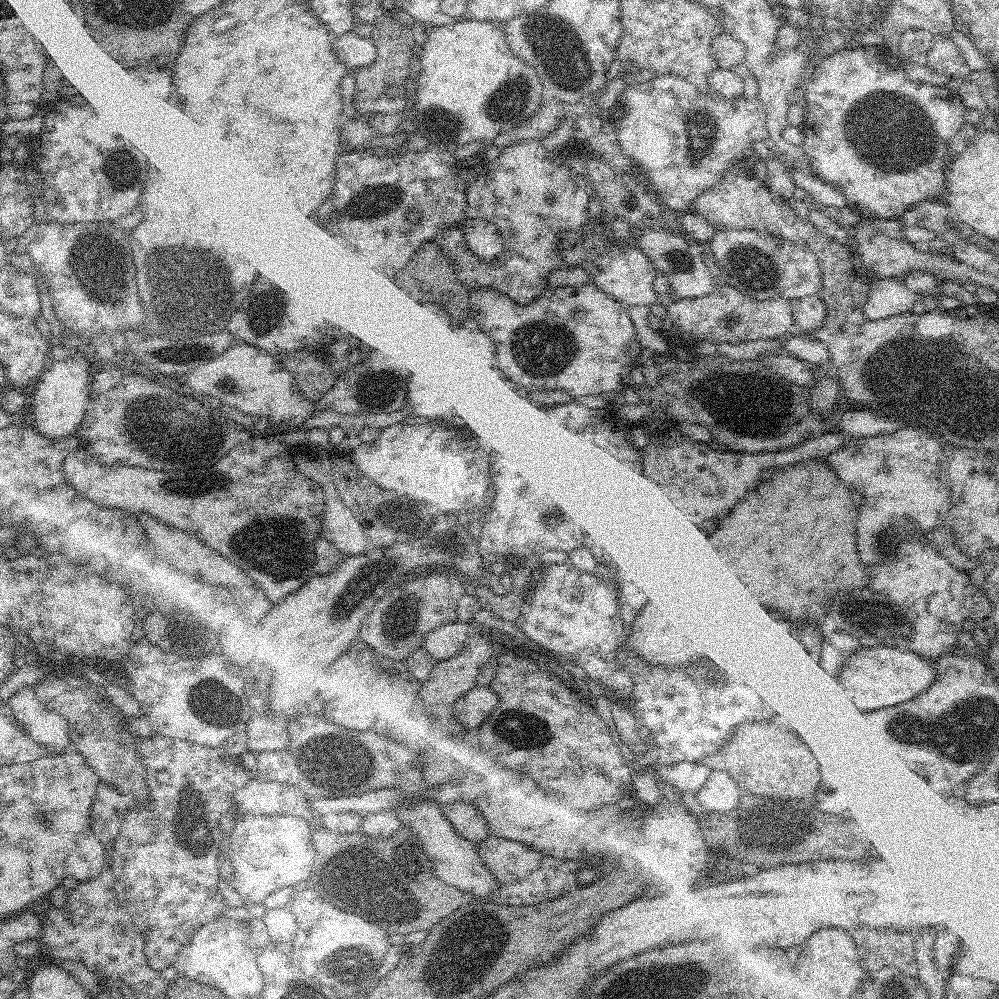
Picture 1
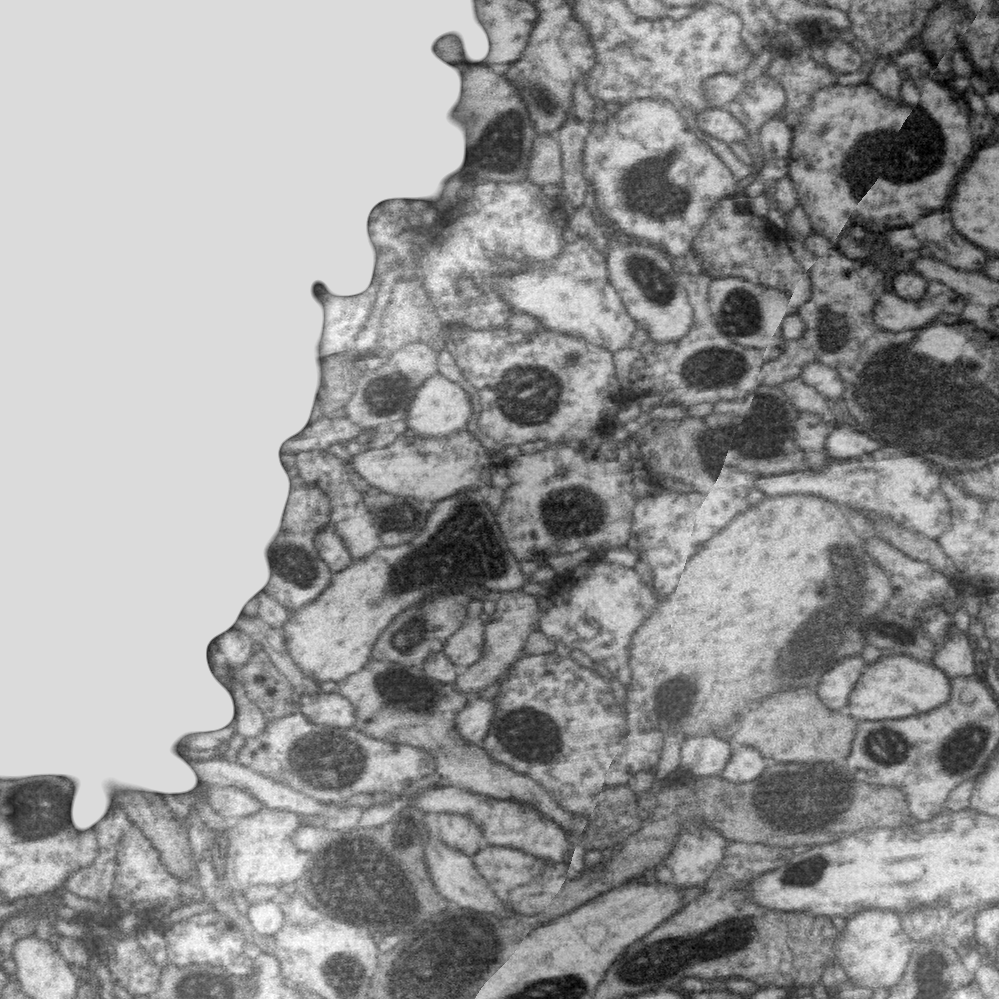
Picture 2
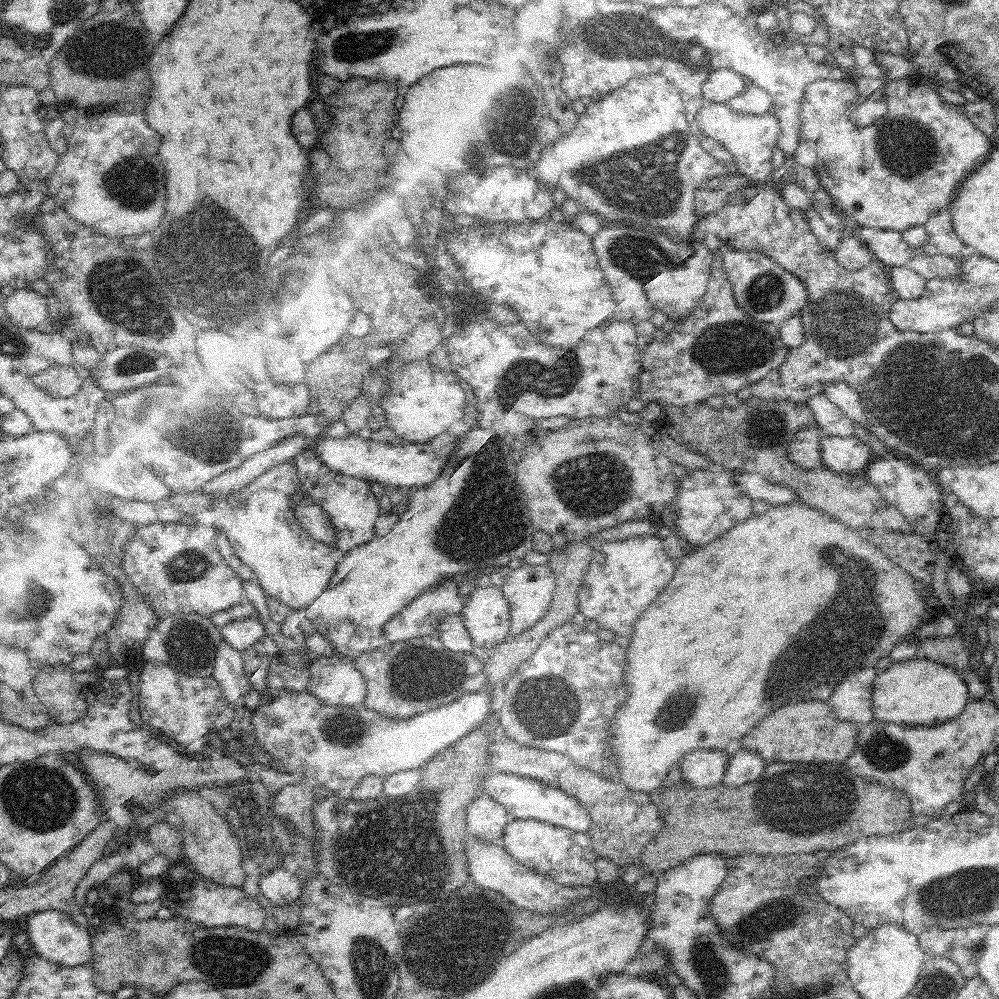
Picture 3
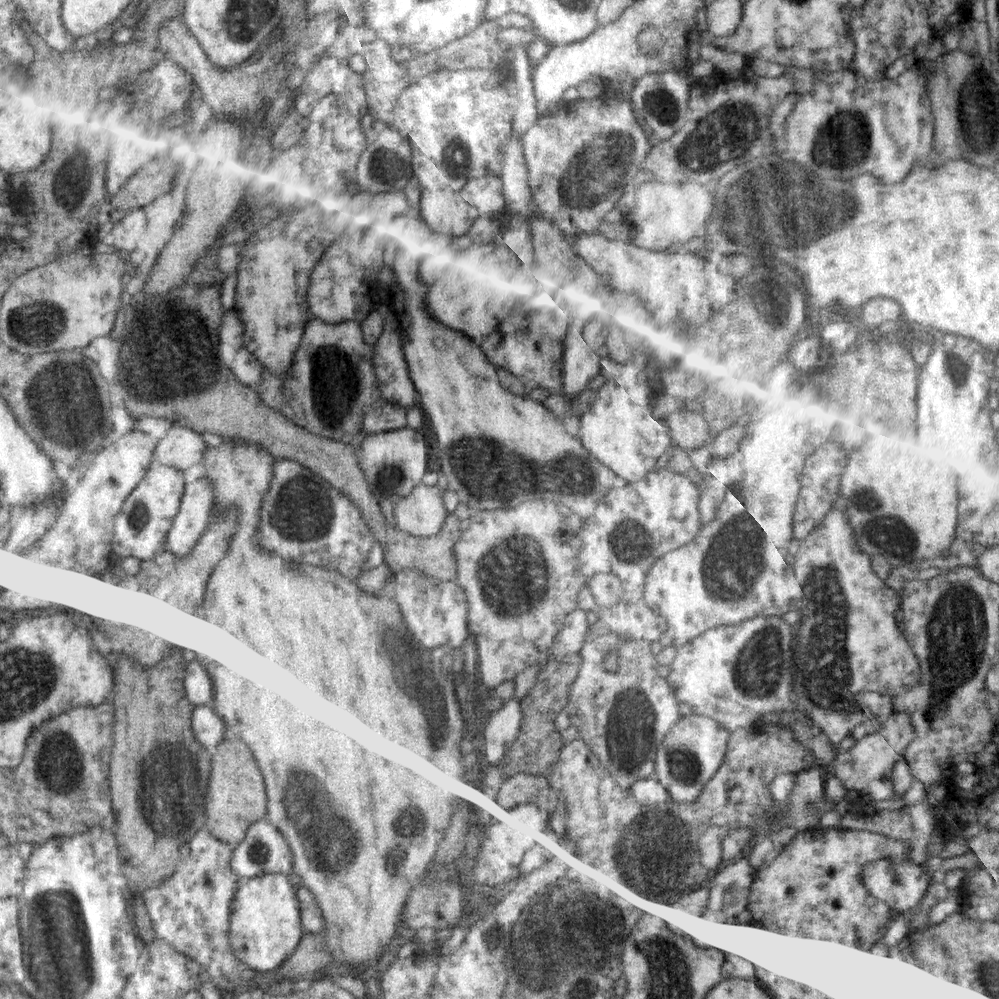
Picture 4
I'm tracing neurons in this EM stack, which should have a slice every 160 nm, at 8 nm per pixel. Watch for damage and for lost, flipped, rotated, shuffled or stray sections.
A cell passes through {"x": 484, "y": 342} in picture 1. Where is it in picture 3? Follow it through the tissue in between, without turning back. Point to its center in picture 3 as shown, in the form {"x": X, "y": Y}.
{"x": 424, "y": 402}

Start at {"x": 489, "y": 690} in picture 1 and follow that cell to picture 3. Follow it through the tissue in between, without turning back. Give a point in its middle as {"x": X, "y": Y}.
{"x": 338, "y": 746}

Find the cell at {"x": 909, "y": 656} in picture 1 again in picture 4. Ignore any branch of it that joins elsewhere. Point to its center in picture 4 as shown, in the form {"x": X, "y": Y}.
{"x": 265, "y": 927}

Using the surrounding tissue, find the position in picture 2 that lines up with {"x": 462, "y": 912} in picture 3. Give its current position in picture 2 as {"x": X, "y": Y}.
{"x": 439, "y": 944}

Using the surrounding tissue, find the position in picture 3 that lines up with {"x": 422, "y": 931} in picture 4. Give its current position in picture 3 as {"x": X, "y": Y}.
{"x": 932, "y": 544}

